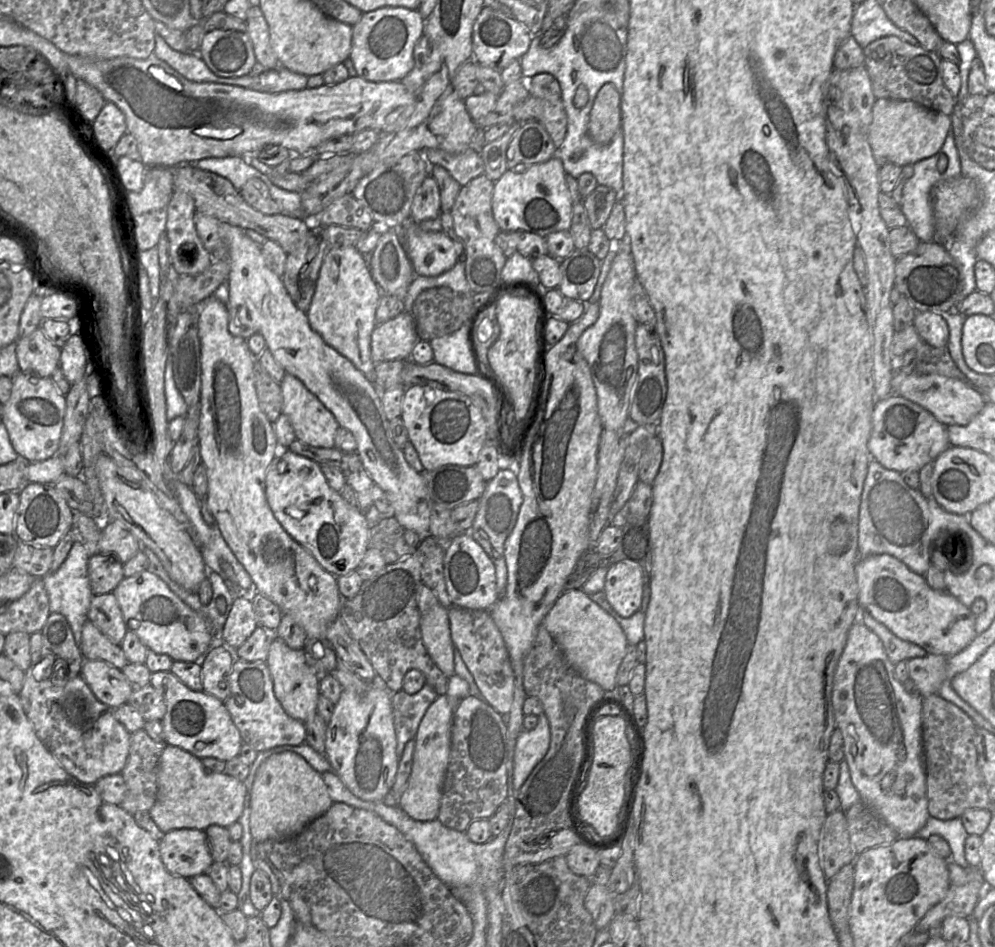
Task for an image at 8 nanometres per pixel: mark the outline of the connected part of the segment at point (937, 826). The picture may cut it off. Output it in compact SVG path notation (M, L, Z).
M930 817L916 836L928 840L931 835L940 835L947 840L952 851L952 862L966 869L970 867L965 858L965 841L969 834L960 817L950 820Z

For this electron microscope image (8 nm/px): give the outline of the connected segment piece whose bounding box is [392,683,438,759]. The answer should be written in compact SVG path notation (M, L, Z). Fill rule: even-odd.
M427 683L415 694L408 694L402 690L392 693L398 759L403 754L407 742L415 739L423 716L437 697L435 690Z

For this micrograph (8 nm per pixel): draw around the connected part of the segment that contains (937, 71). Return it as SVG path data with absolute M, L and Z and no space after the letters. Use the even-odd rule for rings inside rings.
M896 36L882 37L863 48L864 66L877 98L911 100L933 111L951 115L956 98L944 85L941 57L921 45L912 45Z

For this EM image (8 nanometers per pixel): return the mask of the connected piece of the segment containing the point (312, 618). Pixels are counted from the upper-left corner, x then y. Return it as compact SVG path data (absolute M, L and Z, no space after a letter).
M214 295L207 298L198 308L187 309L186 311L195 311L197 317L198 337L200 341L201 353L201 391L200 391L200 421L198 426L198 445L200 449L201 463L206 468L208 479L208 487L206 493L207 506L210 513L213 515L215 522L225 540L226 544L233 552L238 562L244 567L249 574L255 592L267 597L275 603L283 614L290 615L305 631L308 638L325 639L325 634L328 626L340 614L342 607L342 596L337 588L337 577L327 572L321 567L313 555L305 549L302 545L296 542L280 525L275 518L265 495L265 478L268 467L272 460L278 455L280 446L276 439L276 434L273 424L269 421L267 416L262 412L254 383L254 356L250 352L247 340L233 336L228 329L229 315L226 304L218 300Z

